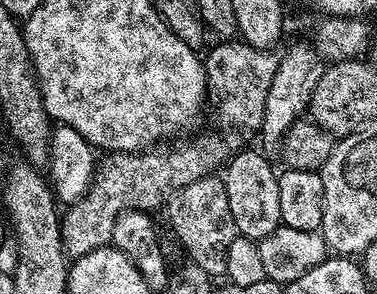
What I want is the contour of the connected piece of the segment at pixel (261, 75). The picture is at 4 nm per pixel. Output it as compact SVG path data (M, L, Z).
M221 40L216 44L203 65L208 89L221 97L221 110L229 121L229 142L219 131L205 130L190 138L174 137L170 150L150 148L132 154L106 153L93 171L93 184L88 192L80 201L72 203L66 214L64 211L60 215L61 239L70 259L82 258L87 252L110 245L111 228L122 210L160 211L177 190L220 171L229 161L231 151L242 149L245 134L256 135L260 131L267 88L275 80L282 55L273 48L256 50L240 40Z

